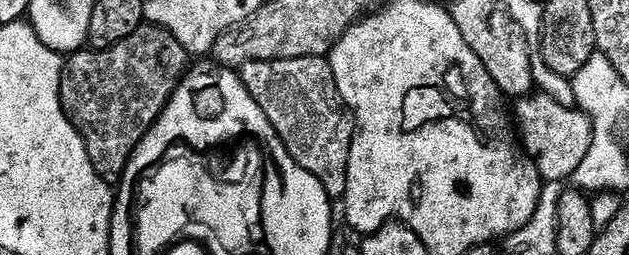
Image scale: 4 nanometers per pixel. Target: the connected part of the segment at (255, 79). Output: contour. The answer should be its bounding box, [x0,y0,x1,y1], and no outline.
[239,55,357,200]

